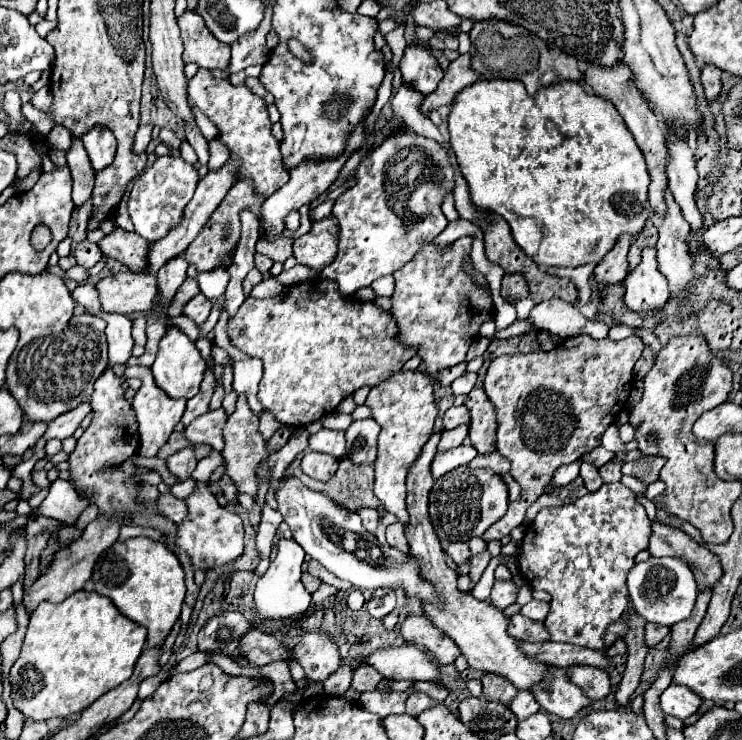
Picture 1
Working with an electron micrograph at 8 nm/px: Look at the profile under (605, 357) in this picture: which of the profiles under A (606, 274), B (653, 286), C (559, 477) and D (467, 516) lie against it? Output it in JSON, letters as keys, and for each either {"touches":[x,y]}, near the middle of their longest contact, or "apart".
{"A":"apart","B":"apart","C":{"touches":[556,470]},"D":{"touches":[497,519]}}

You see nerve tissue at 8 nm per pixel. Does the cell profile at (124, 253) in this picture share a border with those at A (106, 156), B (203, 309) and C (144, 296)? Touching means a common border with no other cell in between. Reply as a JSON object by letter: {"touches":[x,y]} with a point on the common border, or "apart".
{"A":"apart","B":"apart","C":{"touches":[136,272]}}

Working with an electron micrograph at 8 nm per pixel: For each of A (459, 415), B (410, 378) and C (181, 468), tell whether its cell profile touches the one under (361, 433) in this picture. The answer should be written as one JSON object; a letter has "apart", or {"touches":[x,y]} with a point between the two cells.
{"A":"apart","B":{"touches":[377,437]},"C":"apart"}

